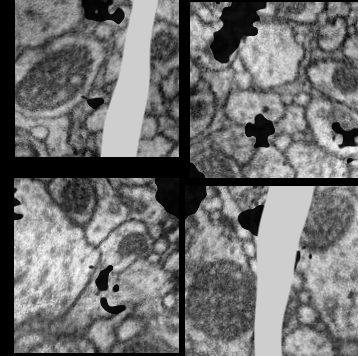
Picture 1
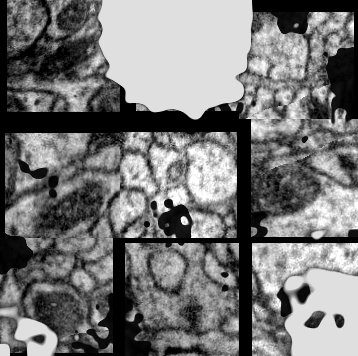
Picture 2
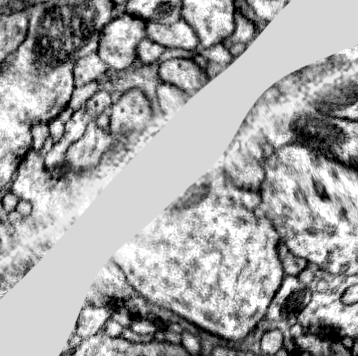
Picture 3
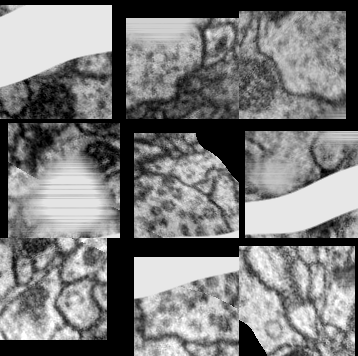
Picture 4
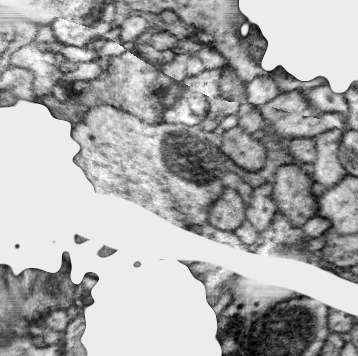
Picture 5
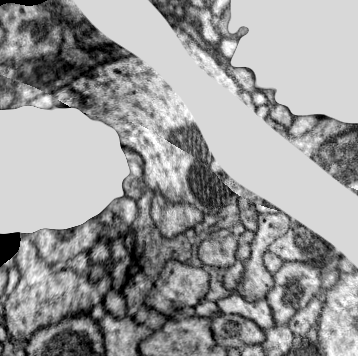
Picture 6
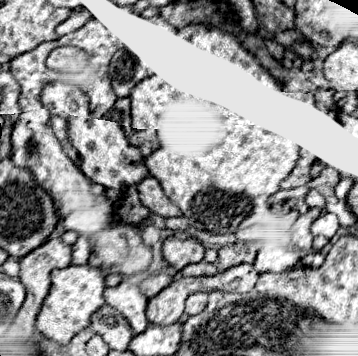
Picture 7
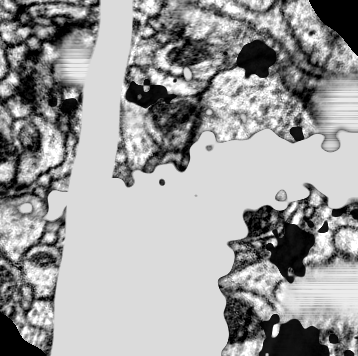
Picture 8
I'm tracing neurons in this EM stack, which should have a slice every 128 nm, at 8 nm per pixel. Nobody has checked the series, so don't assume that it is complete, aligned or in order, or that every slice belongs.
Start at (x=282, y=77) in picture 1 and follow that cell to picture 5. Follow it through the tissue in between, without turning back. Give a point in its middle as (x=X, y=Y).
(x=357, y=204)

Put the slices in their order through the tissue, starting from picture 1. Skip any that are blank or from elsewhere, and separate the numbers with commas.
1, 8, 2, 6, 7, 5, 3, 4

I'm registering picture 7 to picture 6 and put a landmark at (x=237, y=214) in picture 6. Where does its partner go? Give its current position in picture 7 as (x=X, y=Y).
(x=220, y=247)

